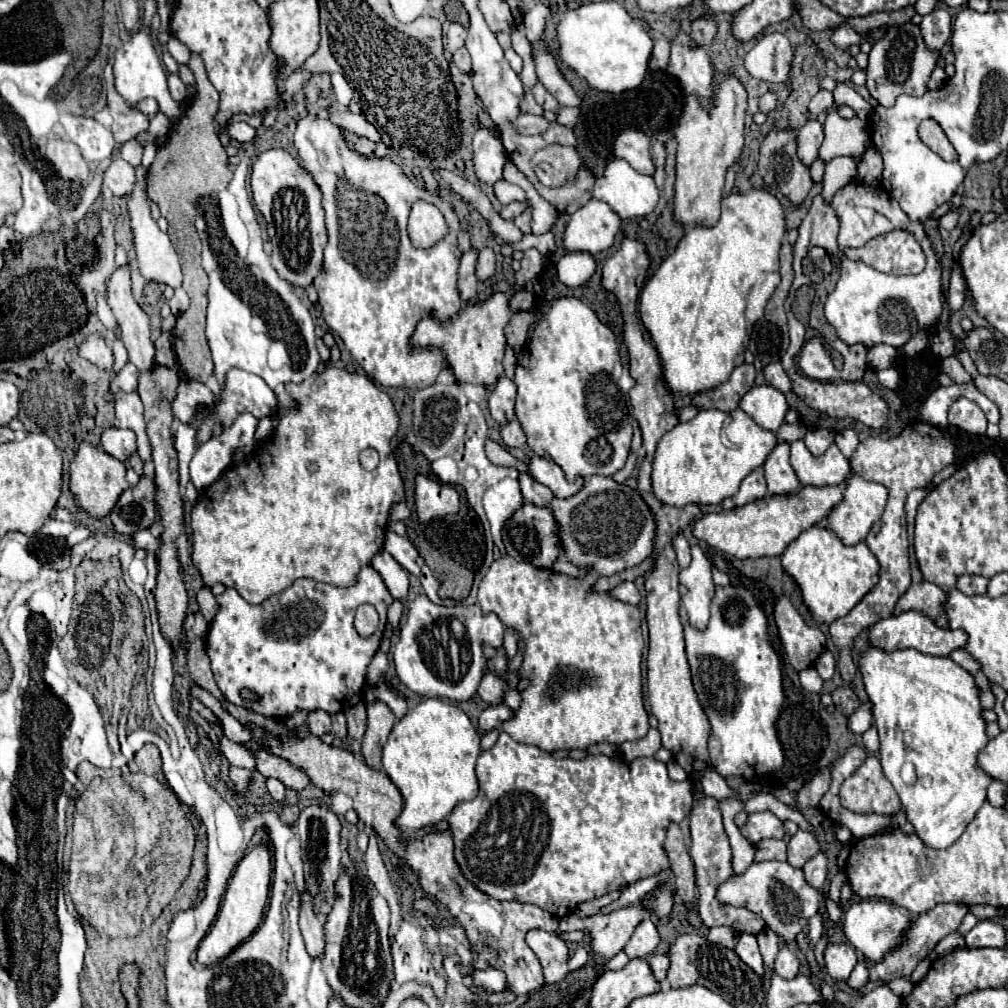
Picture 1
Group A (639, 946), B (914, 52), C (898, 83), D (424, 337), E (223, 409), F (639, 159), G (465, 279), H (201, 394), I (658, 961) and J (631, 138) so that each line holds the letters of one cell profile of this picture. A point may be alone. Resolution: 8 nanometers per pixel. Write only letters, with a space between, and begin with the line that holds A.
A
B C
D
E
F J
G
H
I

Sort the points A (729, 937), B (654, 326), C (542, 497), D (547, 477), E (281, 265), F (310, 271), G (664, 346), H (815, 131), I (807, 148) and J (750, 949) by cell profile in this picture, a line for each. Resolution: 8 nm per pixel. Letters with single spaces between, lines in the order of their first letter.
A
B G
C
D
E F
H I
J

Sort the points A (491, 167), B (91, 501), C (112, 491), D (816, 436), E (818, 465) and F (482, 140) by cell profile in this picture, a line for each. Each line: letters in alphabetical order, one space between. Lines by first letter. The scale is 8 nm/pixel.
A F
B C
D
E

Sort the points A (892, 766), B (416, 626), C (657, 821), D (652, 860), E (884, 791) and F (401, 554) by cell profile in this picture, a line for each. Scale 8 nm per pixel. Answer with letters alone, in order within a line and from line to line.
A
B
C D
E
F

